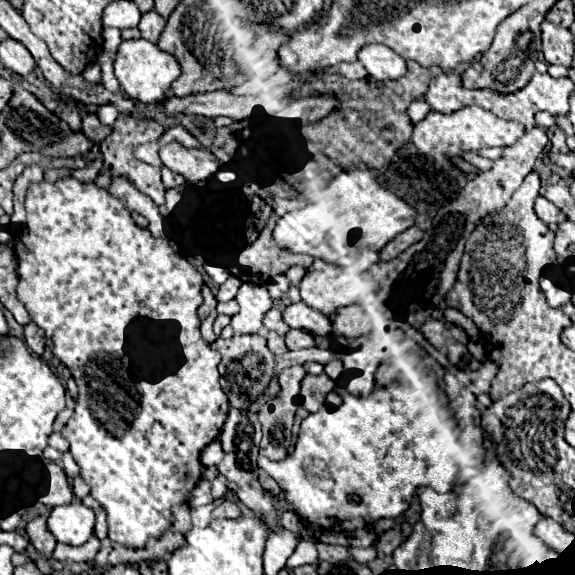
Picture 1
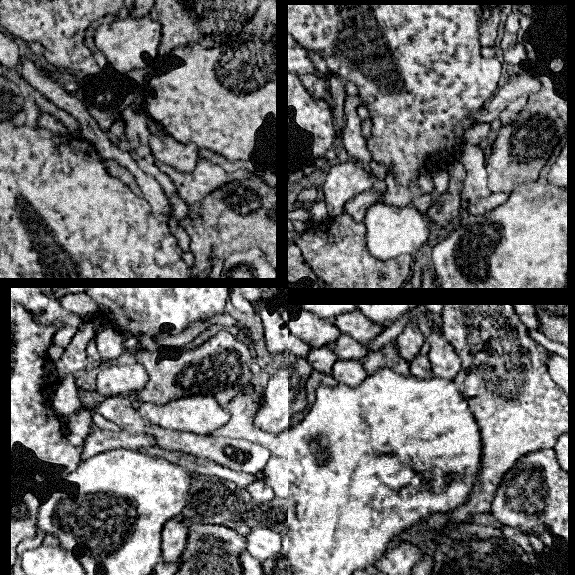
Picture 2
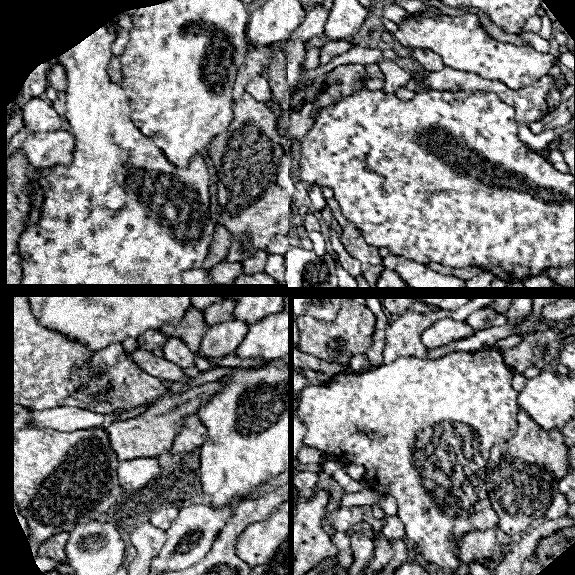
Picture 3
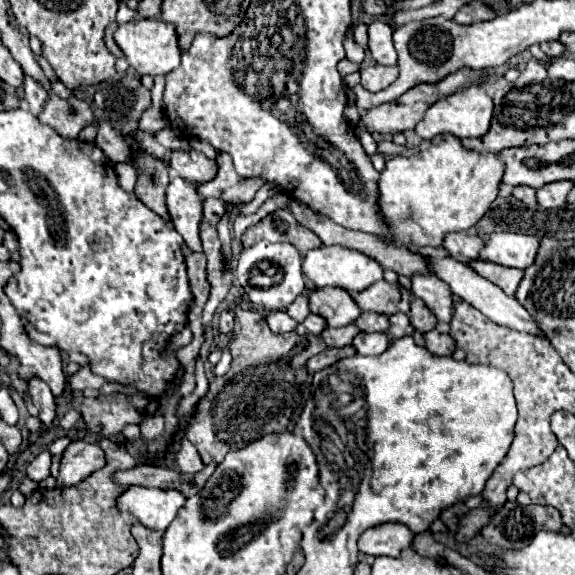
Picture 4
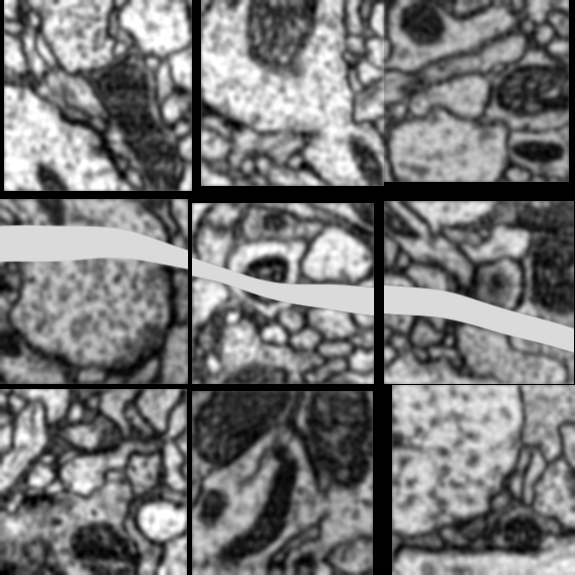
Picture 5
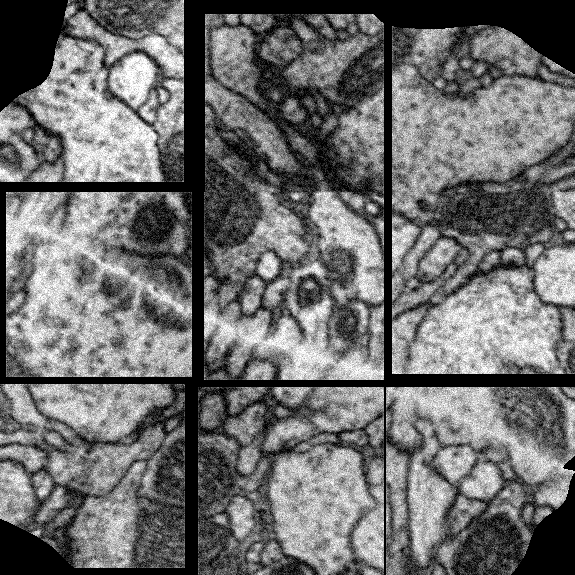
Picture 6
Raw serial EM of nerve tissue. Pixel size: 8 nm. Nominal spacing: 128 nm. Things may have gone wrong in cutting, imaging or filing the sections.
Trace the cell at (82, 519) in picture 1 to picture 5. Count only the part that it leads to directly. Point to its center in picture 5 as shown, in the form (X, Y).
(159, 520)

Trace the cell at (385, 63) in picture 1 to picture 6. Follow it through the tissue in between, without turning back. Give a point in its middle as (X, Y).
(484, 482)

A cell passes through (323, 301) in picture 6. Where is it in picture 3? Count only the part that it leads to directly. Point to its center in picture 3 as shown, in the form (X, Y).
(302, 277)

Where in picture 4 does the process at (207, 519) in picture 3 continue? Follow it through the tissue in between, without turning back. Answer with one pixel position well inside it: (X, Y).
(564, 160)

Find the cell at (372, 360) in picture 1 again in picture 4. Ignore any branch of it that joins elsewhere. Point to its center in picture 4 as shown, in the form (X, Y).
(445, 188)

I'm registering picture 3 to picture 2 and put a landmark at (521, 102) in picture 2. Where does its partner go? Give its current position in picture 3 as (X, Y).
(269, 178)

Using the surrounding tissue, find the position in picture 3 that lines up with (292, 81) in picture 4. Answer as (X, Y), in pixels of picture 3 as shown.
(417, 463)

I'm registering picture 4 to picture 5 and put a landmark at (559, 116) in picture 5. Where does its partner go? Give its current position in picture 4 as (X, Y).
(565, 129)

